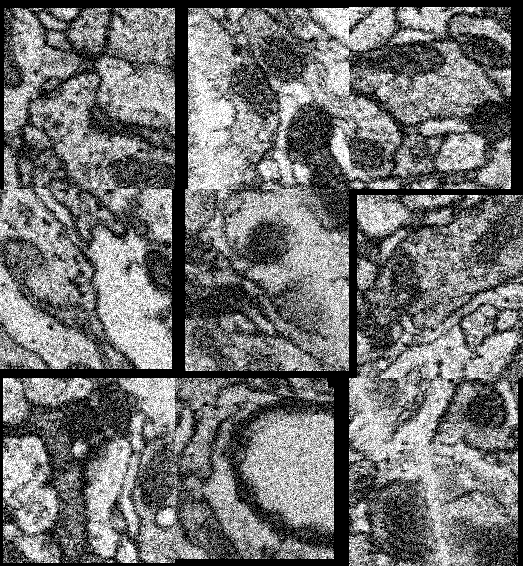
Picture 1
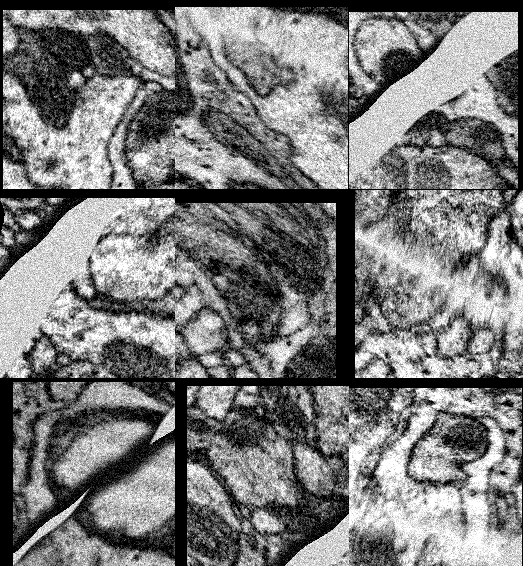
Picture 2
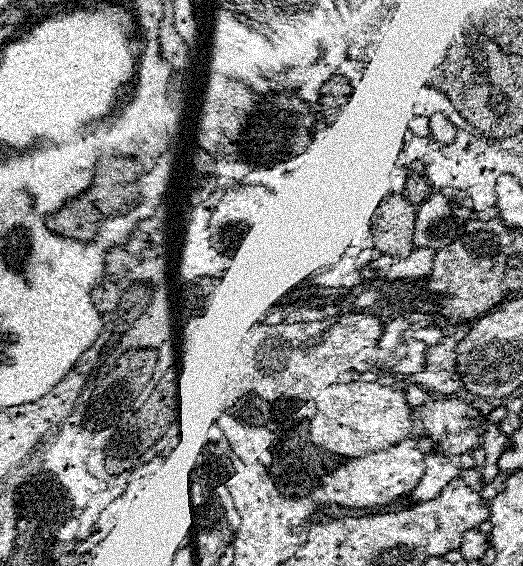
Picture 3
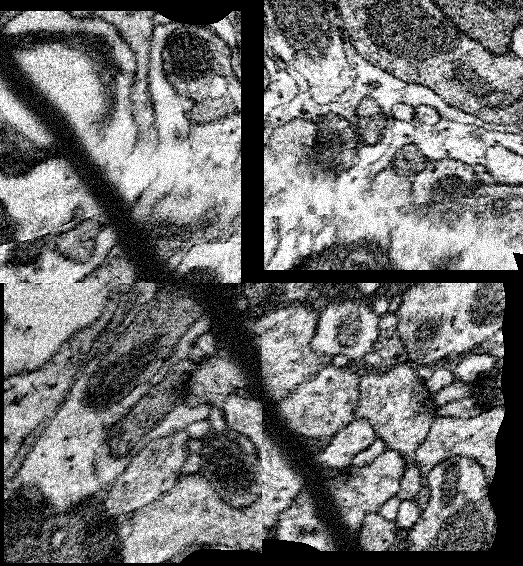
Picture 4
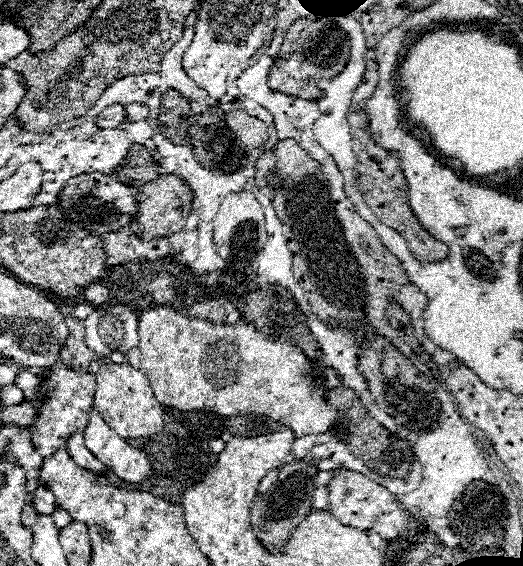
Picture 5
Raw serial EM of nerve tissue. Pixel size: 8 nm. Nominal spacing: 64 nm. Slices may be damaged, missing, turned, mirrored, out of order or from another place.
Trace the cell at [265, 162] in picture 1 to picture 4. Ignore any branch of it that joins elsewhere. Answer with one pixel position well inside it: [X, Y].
[150, 475]

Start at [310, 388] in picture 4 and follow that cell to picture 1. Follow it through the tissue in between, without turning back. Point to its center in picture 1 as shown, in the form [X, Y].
[148, 29]

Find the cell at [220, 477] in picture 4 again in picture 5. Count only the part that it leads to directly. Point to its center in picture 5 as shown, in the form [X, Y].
[274, 514]

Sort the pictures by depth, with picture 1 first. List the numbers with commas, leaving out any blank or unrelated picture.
1, 2, 3, 5, 4

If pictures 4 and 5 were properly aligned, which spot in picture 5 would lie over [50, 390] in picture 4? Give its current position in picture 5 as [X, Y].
[470, 399]

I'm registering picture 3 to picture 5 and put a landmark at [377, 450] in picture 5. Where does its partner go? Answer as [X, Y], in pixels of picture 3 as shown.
[144, 432]

